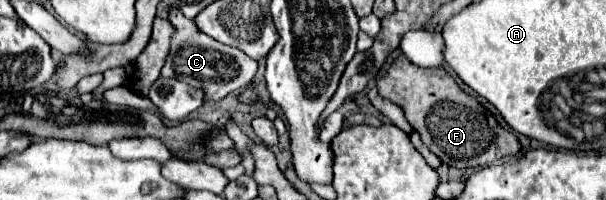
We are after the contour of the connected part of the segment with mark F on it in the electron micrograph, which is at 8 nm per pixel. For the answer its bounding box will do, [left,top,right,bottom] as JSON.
[377,54,521,168]

